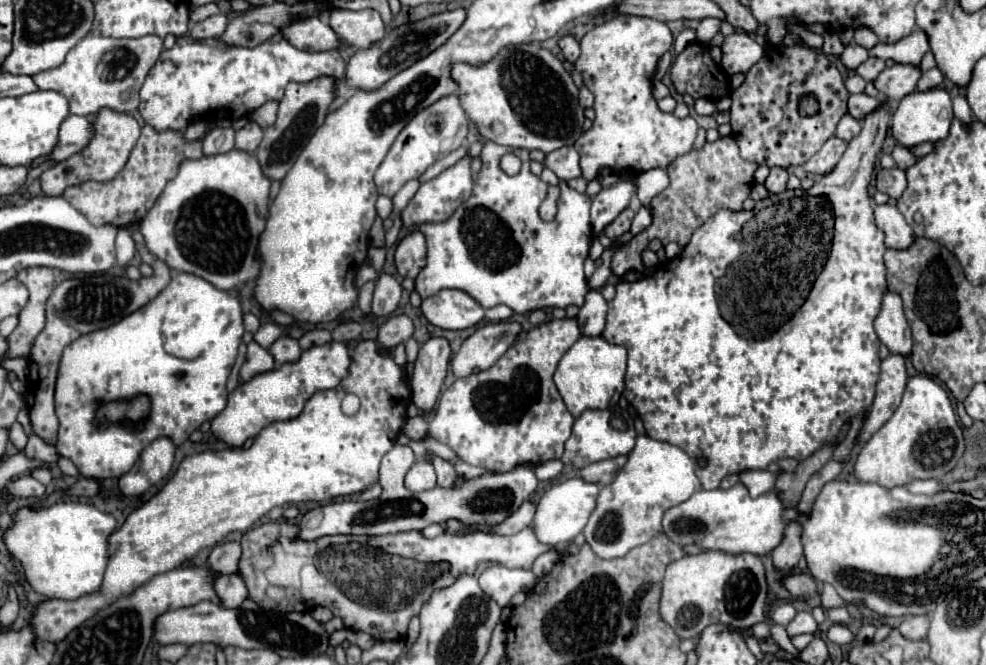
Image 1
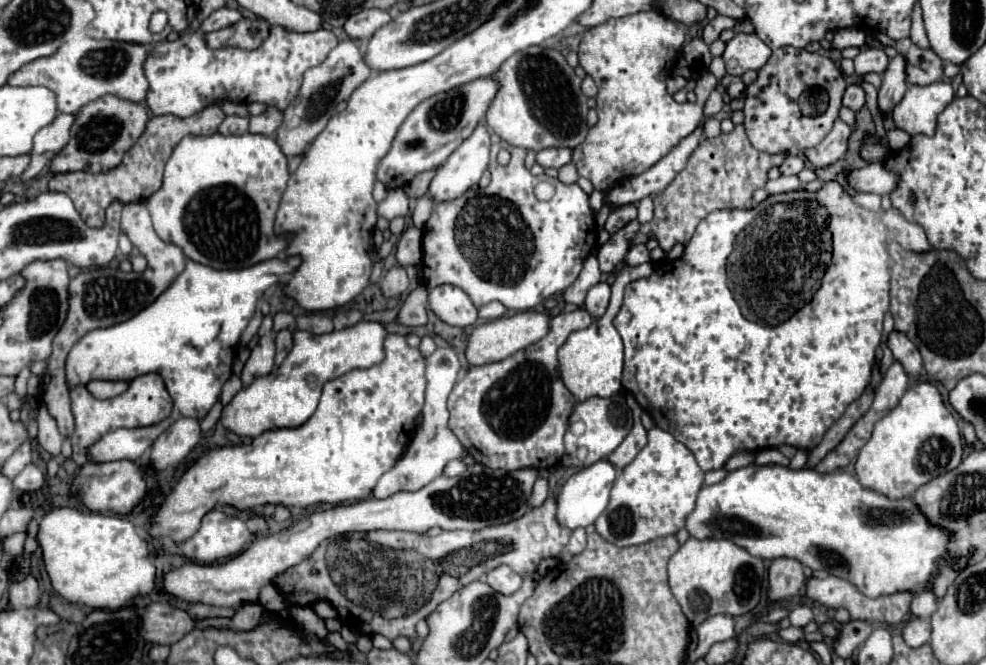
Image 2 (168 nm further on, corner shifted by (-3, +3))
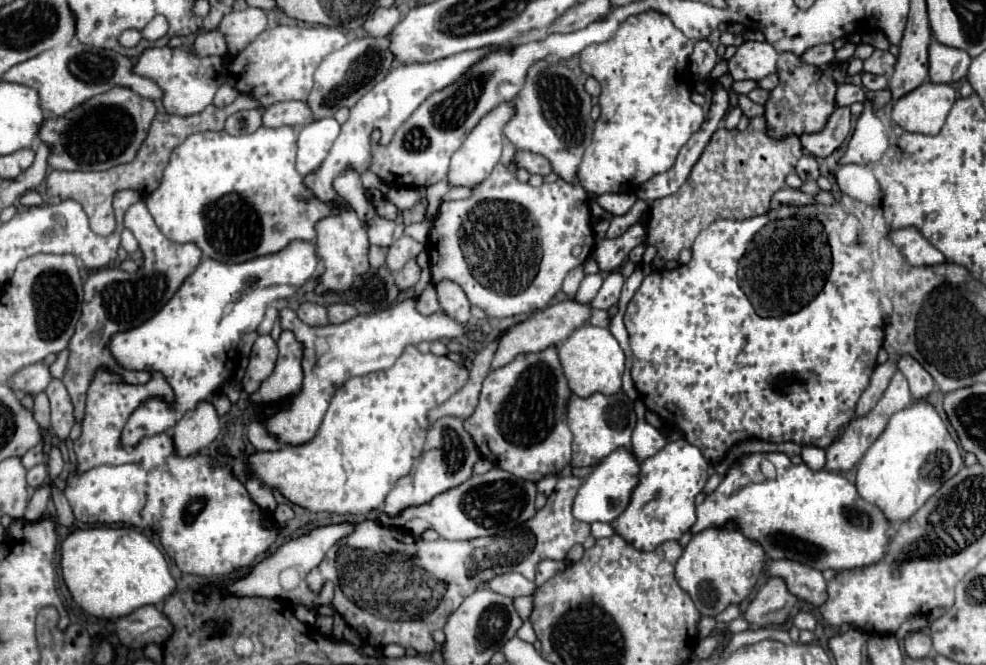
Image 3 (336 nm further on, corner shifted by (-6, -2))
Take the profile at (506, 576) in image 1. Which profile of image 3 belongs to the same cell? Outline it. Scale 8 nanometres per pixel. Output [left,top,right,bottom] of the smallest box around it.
[489,572,535,598]

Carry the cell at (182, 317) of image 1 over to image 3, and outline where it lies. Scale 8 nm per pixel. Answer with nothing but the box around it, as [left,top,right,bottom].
[109,240,315,446]

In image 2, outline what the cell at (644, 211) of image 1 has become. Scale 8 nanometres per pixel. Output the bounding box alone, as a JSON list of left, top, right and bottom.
[598,221,640,273]

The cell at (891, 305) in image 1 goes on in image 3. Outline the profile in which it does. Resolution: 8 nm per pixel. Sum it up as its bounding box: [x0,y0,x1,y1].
[897,356,935,400]

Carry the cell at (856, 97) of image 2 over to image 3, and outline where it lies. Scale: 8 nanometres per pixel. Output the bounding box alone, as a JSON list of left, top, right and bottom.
[837,84,865,106]

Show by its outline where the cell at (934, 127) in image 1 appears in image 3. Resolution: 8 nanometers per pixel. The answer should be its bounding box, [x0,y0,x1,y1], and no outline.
[891,82,957,136]

